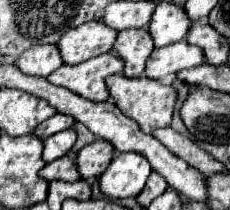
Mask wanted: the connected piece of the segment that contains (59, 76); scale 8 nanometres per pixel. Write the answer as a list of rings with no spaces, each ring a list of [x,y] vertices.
[[[106,53],[78,65],[62,65],[54,73],[50,73],[46,79],[52,85],[60,85],[88,101],[98,103],[110,97],[106,89],[106,77],[114,73],[122,73],[122,61],[120,57]]]

